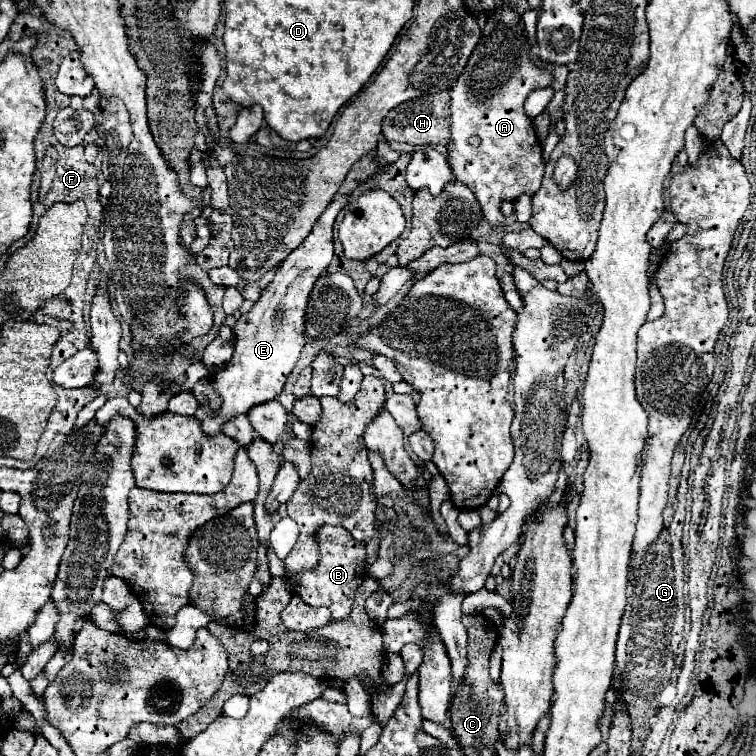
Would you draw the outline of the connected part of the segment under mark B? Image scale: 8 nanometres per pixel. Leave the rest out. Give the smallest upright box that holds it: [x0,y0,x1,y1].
[286,526,366,620]

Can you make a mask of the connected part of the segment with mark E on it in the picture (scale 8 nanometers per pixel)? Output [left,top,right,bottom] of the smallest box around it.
[194,196,348,438]

